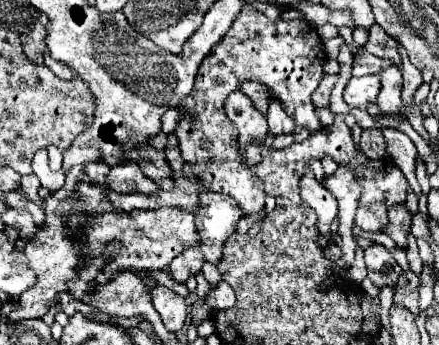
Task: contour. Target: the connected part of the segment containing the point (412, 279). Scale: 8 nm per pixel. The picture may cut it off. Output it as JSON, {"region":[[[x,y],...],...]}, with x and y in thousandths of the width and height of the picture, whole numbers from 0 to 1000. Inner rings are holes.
{"region":[[[925,788],[916,812],[907,817],[907,835],[897,835],[897,887],[920,887],[938,910],[952,916],[952,864],[957,864],[957,794]]]}

